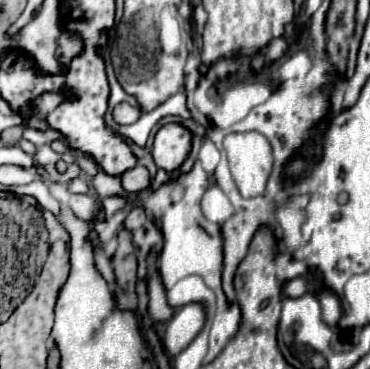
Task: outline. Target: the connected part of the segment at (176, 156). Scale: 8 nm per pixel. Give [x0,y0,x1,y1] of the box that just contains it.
[151,124,191,172]

